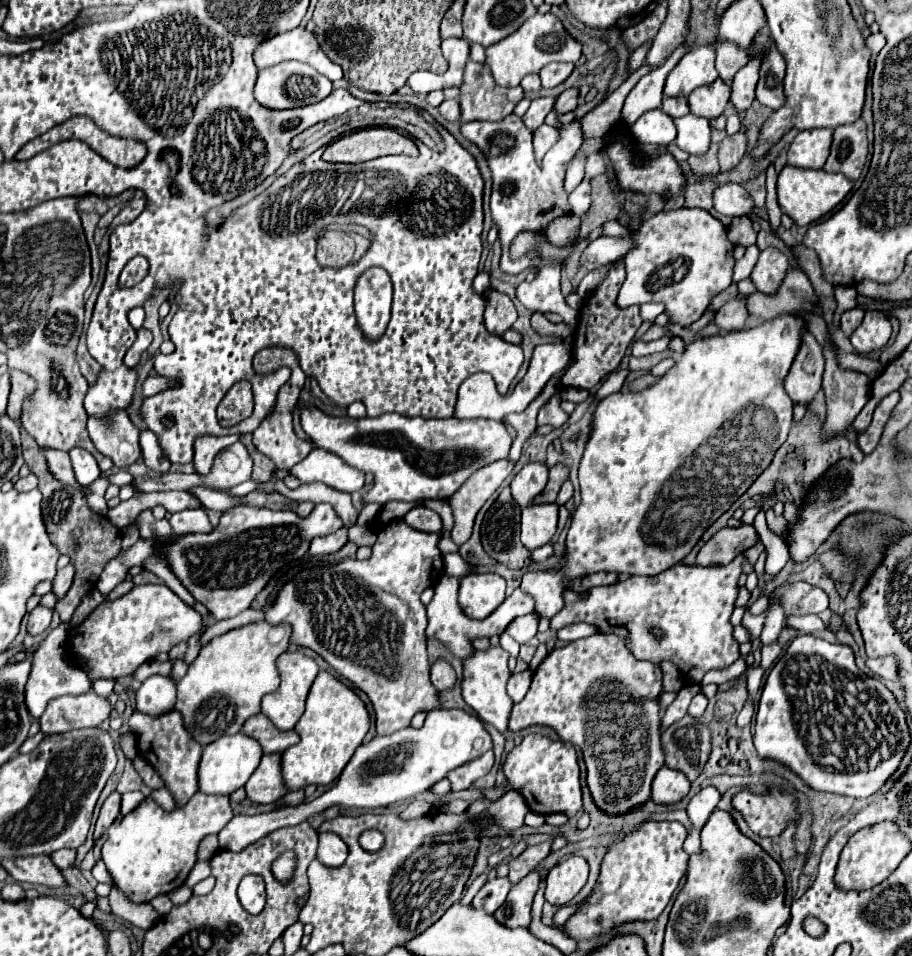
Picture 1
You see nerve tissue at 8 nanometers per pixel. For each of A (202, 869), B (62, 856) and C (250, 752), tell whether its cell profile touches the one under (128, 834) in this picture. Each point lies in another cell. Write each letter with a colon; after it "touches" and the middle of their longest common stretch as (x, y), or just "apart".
A: touches (189, 872)
B: apart
C: touches (213, 794)

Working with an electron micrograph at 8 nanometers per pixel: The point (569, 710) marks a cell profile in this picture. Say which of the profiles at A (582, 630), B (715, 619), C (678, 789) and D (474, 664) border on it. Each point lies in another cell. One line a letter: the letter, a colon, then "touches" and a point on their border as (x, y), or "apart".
A: touches (582, 637)
B: touches (631, 652)
C: touches (653, 778)
D: touches (510, 717)

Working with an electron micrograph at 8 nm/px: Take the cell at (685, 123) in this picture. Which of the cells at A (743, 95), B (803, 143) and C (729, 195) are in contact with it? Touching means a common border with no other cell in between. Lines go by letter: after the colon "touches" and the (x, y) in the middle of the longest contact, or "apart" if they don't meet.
A: apart
B: apart
C: apart

